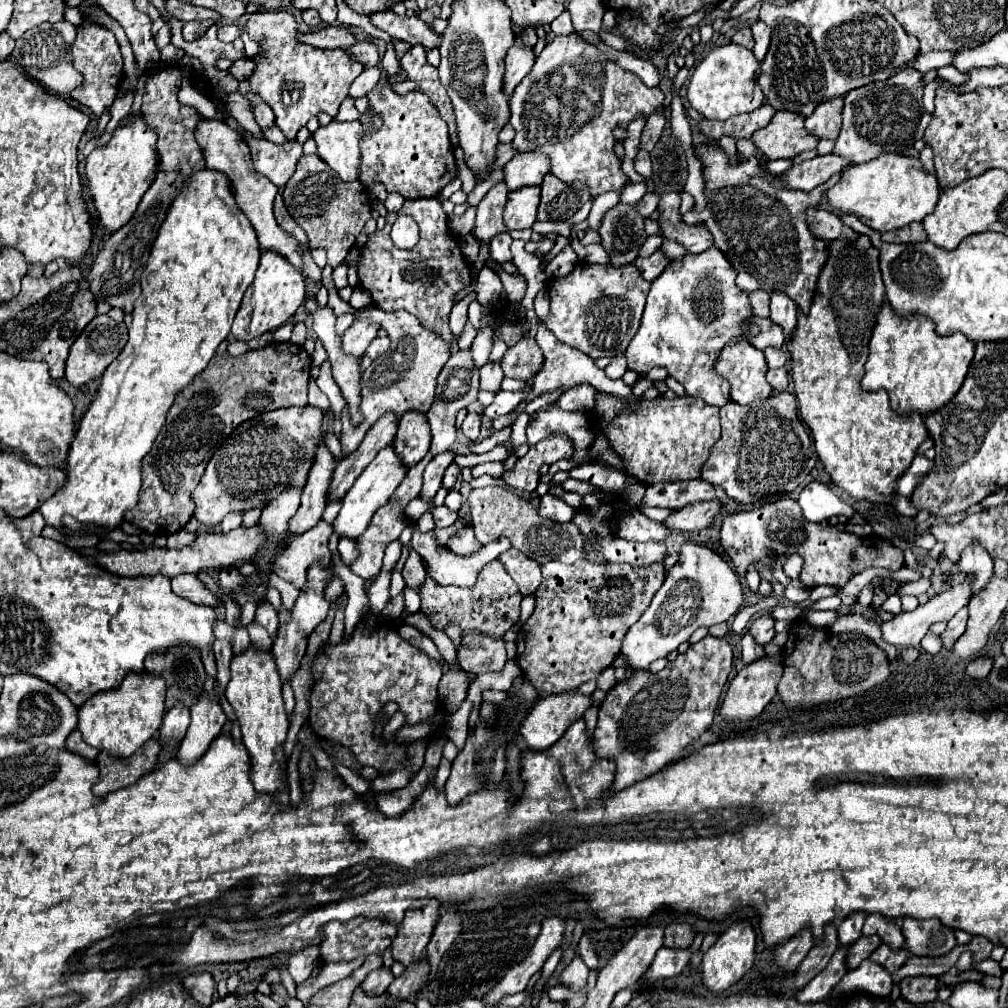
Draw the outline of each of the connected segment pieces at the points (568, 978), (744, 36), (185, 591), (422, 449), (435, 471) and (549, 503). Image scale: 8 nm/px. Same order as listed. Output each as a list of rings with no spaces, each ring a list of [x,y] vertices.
[[[578,957],[578,959],[570,961],[570,965],[560,973],[558,981],[560,981],[560,985],[564,985],[572,991],[582,991],[584,985],[586,985],[586,979],[588,979],[588,967]]]
[[[742,27],[740,31],[736,31],[736,35],[732,37],[732,43],[742,45],[742,47],[746,47],[746,49],[752,49],[752,47],[754,47],[754,37],[752,37],[750,27]]]
[[[178,575],[172,579],[172,591],[184,599],[190,599],[192,603],[198,605],[210,605],[216,607],[218,603],[222,603],[220,597],[216,597],[214,593],[210,593],[206,589],[206,585],[196,577],[196,575]]]
[[[406,411],[406,415],[400,419],[394,447],[406,467],[416,465],[430,449],[430,425],[426,423],[426,415]]]
[[[446,451],[442,455],[436,455],[428,467],[424,469],[424,485],[422,485],[422,491],[420,491],[420,499],[424,501],[432,501],[432,497],[436,495],[436,491],[442,487],[442,475],[446,471],[446,467],[450,463],[454,463],[454,457],[458,453],[456,451]]]
[[[544,495],[542,497],[542,503],[540,503],[540,515],[542,517],[548,517],[548,519],[552,519],[552,521],[572,521],[572,517],[574,517],[574,507],[570,507],[570,505],[566,505],[562,499],[558,499],[558,497],[554,497],[554,495]]]

